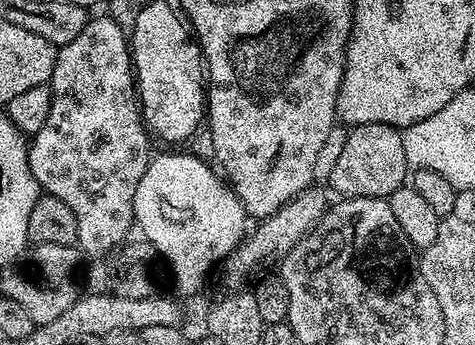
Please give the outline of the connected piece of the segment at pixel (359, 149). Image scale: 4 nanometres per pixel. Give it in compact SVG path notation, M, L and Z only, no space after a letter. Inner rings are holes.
M366 123L355 126L348 133L345 147L335 161L327 184L333 194L346 197L383 197L387 198L398 187L409 180L410 167L406 163L404 135L395 125Z

